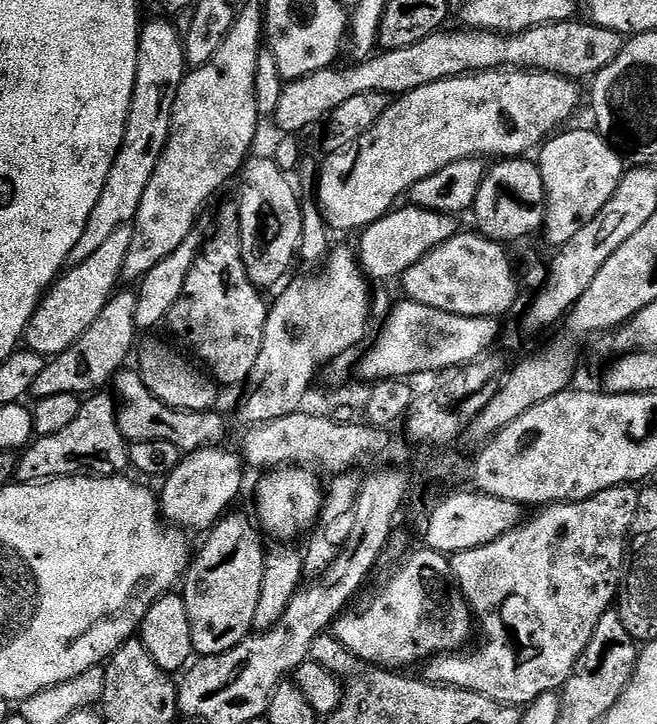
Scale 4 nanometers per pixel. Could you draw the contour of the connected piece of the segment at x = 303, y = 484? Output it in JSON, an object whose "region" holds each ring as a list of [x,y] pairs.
{"region":[[[289,466],[269,471],[265,476],[268,477],[256,488],[255,519],[259,527],[269,537],[272,535],[274,539],[280,540],[276,542],[296,542],[292,540],[298,539],[303,532],[303,536],[311,533],[325,501],[322,486],[320,490],[320,484],[316,481],[317,473],[299,466]]]}

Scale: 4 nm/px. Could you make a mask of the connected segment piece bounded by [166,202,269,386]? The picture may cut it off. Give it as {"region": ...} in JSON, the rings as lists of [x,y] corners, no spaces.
{"region":[[[239,203],[224,204],[216,216],[216,233],[205,239],[204,247],[201,248],[194,266],[190,268],[190,274],[186,276],[186,286],[182,286],[182,294],[170,310],[166,328],[169,328],[193,352],[191,355],[197,361],[204,360],[203,367],[207,369],[217,385],[247,385],[250,374],[254,370],[254,362],[258,362],[258,354],[262,354],[262,338],[268,317],[269,305],[266,300],[264,304],[260,296],[263,296],[261,289],[255,288],[250,282],[246,274],[246,266],[242,262]]]}

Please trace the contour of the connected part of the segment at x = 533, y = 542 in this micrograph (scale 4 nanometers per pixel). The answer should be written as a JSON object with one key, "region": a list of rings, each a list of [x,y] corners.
{"region":[[[625,486],[623,488],[611,488],[594,498],[586,498],[573,504],[549,504],[541,507],[537,511],[540,512],[537,516],[529,515],[514,530],[510,530],[510,534],[502,534],[502,538],[498,538],[486,546],[478,546],[478,550],[466,550],[450,557],[455,583],[458,585],[460,593],[464,595],[464,599],[468,601],[468,607],[473,610],[496,608],[496,612],[486,613],[484,625],[481,628],[479,625],[478,632],[479,635],[480,632],[484,635],[484,641],[481,642],[480,649],[477,652],[472,652],[469,656],[445,654],[435,657],[423,665],[423,679],[430,684],[443,684],[445,688],[464,688],[467,692],[482,694],[499,704],[511,704],[513,706],[530,705],[542,694],[563,689],[564,683],[570,678],[570,674],[582,654],[582,650],[586,650],[586,646],[594,634],[594,626],[598,626],[602,614],[606,614],[617,603],[618,593],[622,588],[622,577],[626,572],[626,545],[632,535],[632,523],[638,514],[639,497],[640,493],[635,487]]]}

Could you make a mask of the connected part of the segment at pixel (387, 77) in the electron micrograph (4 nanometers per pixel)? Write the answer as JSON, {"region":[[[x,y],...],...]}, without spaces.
{"region":[[[573,18],[507,34],[482,32],[479,28],[468,28],[464,32],[439,30],[414,45],[381,51],[363,62],[356,62],[360,64],[353,68],[323,68],[283,85],[274,122],[281,128],[281,133],[303,134],[311,124],[331,117],[333,110],[342,106],[342,102],[354,98],[354,94],[387,92],[389,97],[399,98],[410,90],[418,90],[418,86],[430,86],[430,82],[474,72],[535,70],[569,78],[592,78],[618,58],[626,40],[614,30],[599,28],[591,22],[579,24],[578,21]]]}

